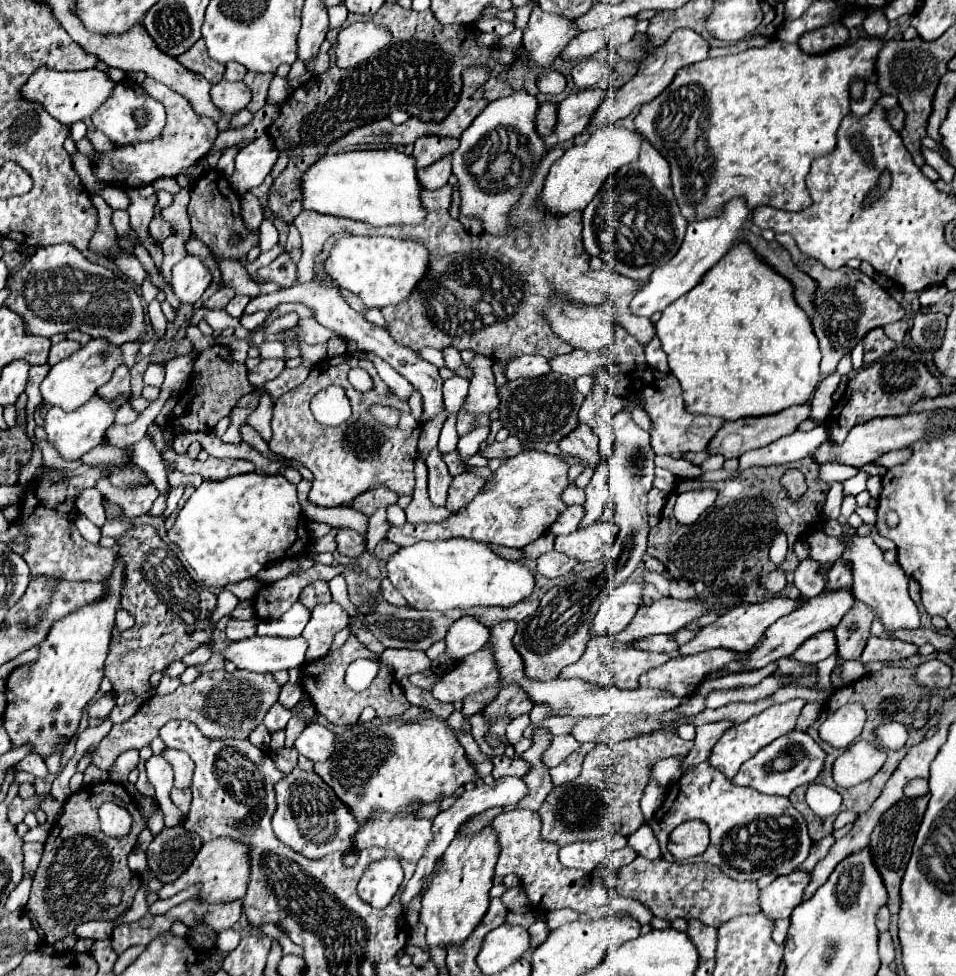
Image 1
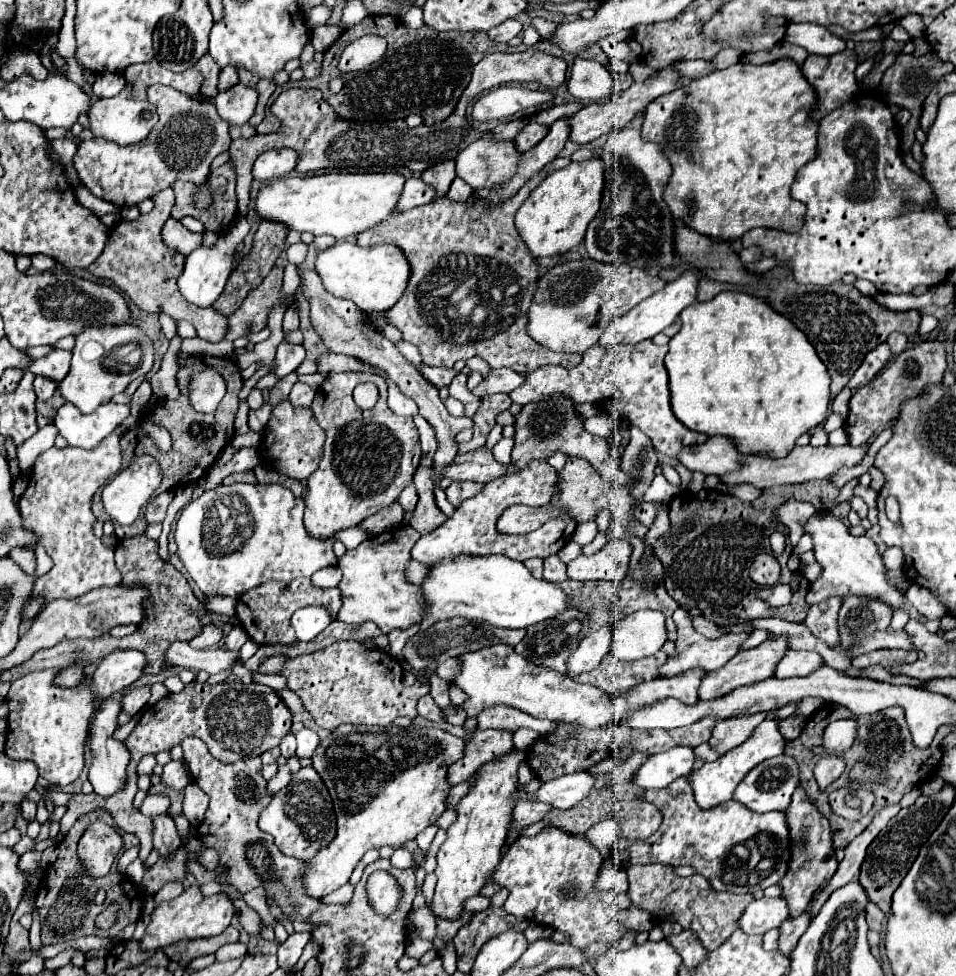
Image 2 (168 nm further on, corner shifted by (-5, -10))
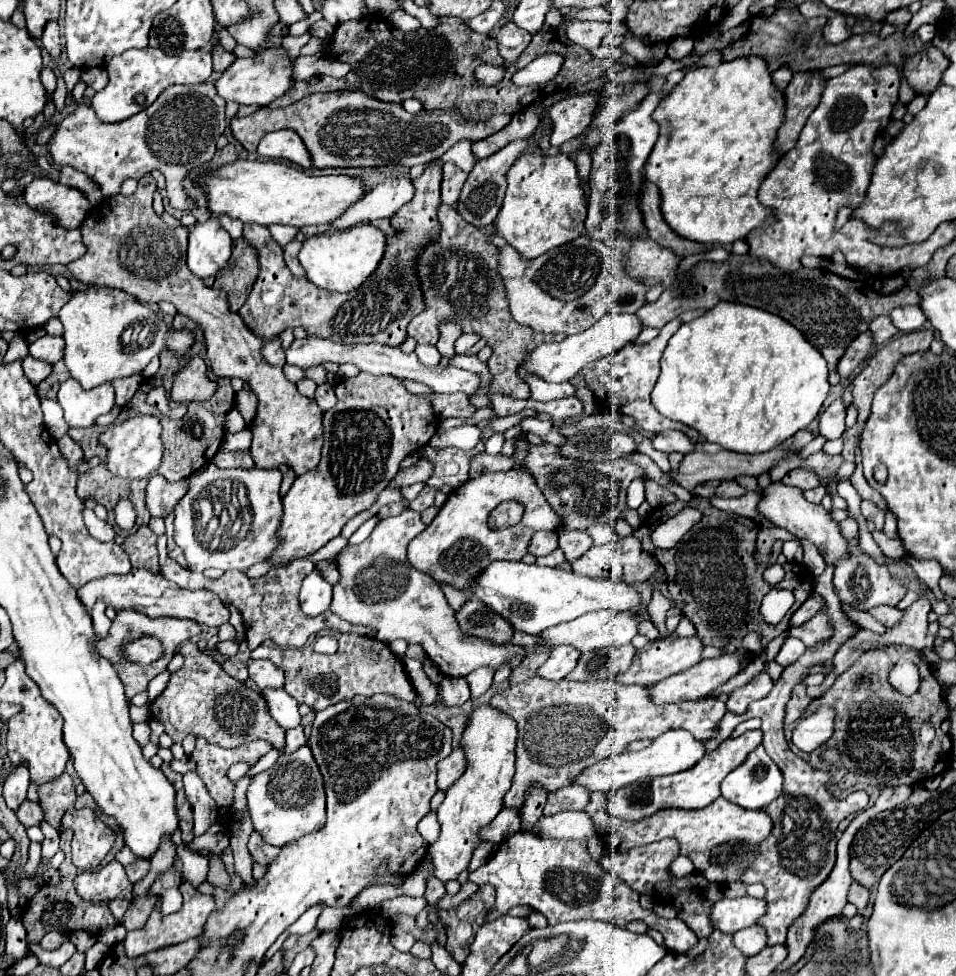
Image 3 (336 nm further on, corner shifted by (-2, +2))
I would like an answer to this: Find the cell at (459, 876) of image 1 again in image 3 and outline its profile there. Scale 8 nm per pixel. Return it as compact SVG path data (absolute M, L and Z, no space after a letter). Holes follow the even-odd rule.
M492 705L476 707L466 721L466 729L460 741L466 757L466 771L446 791L446 799L438 807L440 837L428 849L428 855L436 867L436 877L442 883L456 879L458 873L468 867L472 851L480 843L478 831L502 811L502 799L508 793L514 777L516 733L516 721Z

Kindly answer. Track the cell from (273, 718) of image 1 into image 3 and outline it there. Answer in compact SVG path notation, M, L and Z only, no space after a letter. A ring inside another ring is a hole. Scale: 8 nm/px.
M298 725L296 729L286 731L286 753L292 753L306 743L308 743L308 739L304 737L304 727L302 725Z

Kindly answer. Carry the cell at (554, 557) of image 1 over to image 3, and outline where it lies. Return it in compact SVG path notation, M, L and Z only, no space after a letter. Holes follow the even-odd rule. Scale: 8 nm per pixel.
M538 531L528 545L528 551L536 557L548 555L558 547L558 533L556 531Z

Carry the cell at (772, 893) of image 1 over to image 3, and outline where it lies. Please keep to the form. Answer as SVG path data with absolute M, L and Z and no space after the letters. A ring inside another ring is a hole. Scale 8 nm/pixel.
M738 897L738 899L720 899L712 905L710 921L714 929L722 933L736 933L738 929L754 925L766 911L764 899Z

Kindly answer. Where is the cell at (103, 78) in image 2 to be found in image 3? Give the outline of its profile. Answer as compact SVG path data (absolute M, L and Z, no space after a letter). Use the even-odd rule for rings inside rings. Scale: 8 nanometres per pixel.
M96 67L96 69L84 69L82 75L80 75L80 81L84 81L88 87L92 87L94 91L98 89L104 89L106 87L106 81L108 81L108 73L102 69L102 67Z

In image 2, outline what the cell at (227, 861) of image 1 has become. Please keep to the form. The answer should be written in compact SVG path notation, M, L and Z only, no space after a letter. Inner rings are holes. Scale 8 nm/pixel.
M191 885L177 899L173 899L169 903L161 903L153 911L151 923L149 923L149 927L141 939L141 947L155 951L155 949L161 949L161 947L171 945L175 941L181 941L181 939L197 939L197 937L219 935L229 927L233 913L235 913L235 907L233 907L229 895L225 895L221 891L221 893L215 893L211 897L205 897L201 893L201 887Z

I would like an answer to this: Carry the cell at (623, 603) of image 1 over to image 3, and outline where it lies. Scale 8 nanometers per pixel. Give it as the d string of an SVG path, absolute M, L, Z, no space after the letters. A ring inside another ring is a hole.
M560 645L560 647L556 647L556 649L550 653L550 657L538 667L536 675L538 675L538 677L552 679L552 681L564 679L564 677L576 667L578 657L580 657L580 653L578 653L574 647Z

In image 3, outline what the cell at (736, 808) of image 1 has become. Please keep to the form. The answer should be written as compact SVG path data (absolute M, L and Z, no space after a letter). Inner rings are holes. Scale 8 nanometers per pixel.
M590 793L590 801L584 813L590 815L596 831L600 833L604 831L608 835L618 837L618 851L626 851L626 847L630 849L630 847L648 845L648 843L672 837L680 843L680 853L690 857L692 863L702 871L702 875L714 883L738 881L738 877L744 873L748 863L754 861L758 853L758 843L766 839L772 831L772 821L762 809L758 811L742 809L722 797L716 799L712 805L698 811L664 809L660 813L654 813L650 819L644 819L638 823L622 823L618 819L610 819L606 811L602 811L602 805L606 805L606 793Z

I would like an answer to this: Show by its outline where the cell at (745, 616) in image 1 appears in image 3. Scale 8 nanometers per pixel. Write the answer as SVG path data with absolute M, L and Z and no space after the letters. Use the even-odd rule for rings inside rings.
M672 635L672 637L666 637L666 639L658 639L654 642L654 645L653 642L649 642L634 655L634 661L626 669L626 673L618 673L616 677L612 677L612 681L618 681L620 685L642 685L642 687L654 685L654 683L658 683L658 681L674 675L674 673L680 673L680 671L690 669L696 663L700 663L702 649L704 649L704 643L698 637L684 639L684 637Z

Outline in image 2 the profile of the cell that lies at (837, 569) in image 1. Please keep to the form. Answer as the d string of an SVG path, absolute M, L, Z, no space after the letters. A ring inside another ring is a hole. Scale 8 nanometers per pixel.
M841 597L827 599L823 603L817 603L809 609L807 619L803 621L807 629L821 641L825 641L831 649L837 649L839 645L839 633L837 633L837 613L841 609Z

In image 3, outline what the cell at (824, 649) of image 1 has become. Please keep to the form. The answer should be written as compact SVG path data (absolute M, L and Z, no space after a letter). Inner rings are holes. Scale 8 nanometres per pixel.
M788 637L786 643L782 645L780 653L776 655L776 663L786 667L786 665L792 665L794 661L798 661L798 657L802 657L802 653L806 651L806 645L800 641L800 639L794 639L794 637Z

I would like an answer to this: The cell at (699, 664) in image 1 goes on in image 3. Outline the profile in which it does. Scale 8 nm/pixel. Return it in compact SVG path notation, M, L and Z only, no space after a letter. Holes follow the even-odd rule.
M528 677L522 683L510 685L502 691L496 691L492 697L492 705L508 713L518 723L518 745L516 745L516 775L510 791L504 797L504 807L520 809L526 801L526 793L530 785L540 785L546 793L558 791L570 781L574 781L576 773L582 773L590 765L604 761L612 755L622 755L628 751L628 745L638 739L656 739L670 729L690 731L698 741L712 739L720 719L726 713L726 704L718 699L698 699L676 705L654 705L646 695L646 689L640 685L618 685L614 681L548 681L542 677Z

